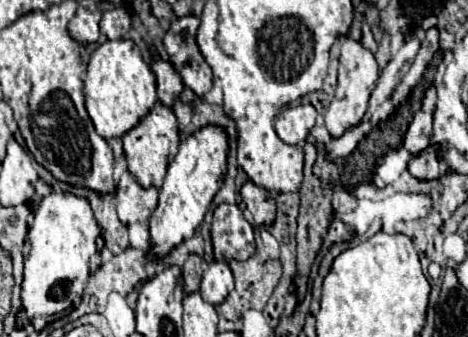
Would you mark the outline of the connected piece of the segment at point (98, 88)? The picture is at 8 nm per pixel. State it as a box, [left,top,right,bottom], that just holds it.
[84,41,156,141]

